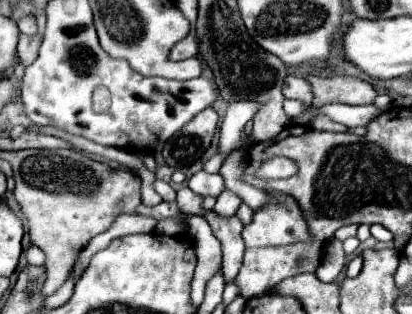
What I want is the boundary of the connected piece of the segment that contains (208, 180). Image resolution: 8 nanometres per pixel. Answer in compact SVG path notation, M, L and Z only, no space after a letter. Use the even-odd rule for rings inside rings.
M200 170L198 174L194 174L188 180L188 188L194 190L196 194L200 194L200 196L208 194L208 196L218 198L226 186L224 186L224 178L220 174L208 174L208 172Z

